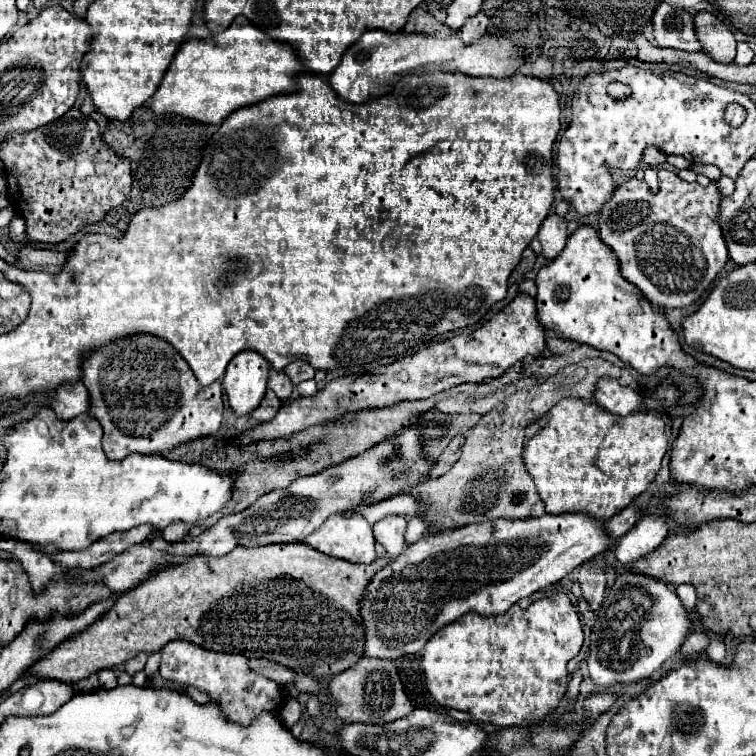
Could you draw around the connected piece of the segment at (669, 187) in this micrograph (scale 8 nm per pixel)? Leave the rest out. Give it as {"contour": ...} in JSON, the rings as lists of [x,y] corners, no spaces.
{"contour":[[[659,169],[657,191],[635,177],[617,187],[613,199],[601,209],[599,235],[615,251],[623,277],[637,285],[653,305],[691,307],[729,261],[717,221],[723,199],[715,181],[703,187],[697,181],[683,181],[669,169]]]}

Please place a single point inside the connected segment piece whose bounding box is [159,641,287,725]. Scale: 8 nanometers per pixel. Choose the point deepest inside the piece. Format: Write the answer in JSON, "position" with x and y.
{"position":[242,695]}

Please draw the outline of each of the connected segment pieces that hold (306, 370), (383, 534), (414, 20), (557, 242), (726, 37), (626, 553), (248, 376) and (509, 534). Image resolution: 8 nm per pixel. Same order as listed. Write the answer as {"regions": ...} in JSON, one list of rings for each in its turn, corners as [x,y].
{"regions":[[[[297,359],[297,361],[293,361],[293,363],[289,363],[289,365],[285,367],[285,373],[289,375],[289,379],[291,379],[295,385],[299,385],[301,381],[311,379],[313,373],[315,373],[315,369],[313,369],[307,361]]],[[[385,517],[373,525],[373,535],[375,541],[381,543],[391,557],[397,557],[405,547],[405,529],[405,517]]],[[[419,5],[417,9],[413,9],[413,13],[407,19],[407,25],[403,27],[403,31],[409,33],[433,33],[433,35],[445,35],[451,29],[447,29],[447,25],[441,25],[427,9],[423,9],[423,5]]],[[[549,215],[541,229],[539,229],[539,235],[537,239],[541,241],[541,247],[543,247],[543,257],[545,259],[555,259],[563,247],[565,247],[565,241],[567,241],[569,233],[567,233],[567,227],[565,227],[565,221],[557,215]]],[[[699,11],[695,17],[697,41],[701,41],[701,51],[711,55],[719,63],[731,63],[735,59],[735,37],[721,17]]],[[[643,517],[629,533],[625,533],[615,547],[617,561],[623,565],[635,563],[649,555],[667,537],[669,525],[665,517]]],[[[257,351],[239,353],[227,365],[227,371],[223,375],[223,387],[225,387],[227,399],[229,399],[229,405],[235,413],[235,417],[245,417],[245,415],[253,413],[253,409],[257,409],[257,405],[261,403],[261,399],[267,391],[267,373],[269,373],[269,369],[271,369],[271,365]]],[[[583,513],[565,515],[543,515],[537,519],[493,519],[485,523],[463,525],[457,529],[447,529],[441,533],[429,533],[407,549],[389,565],[373,575],[369,587],[365,587],[365,597],[359,601],[361,625],[365,631],[365,653],[379,659],[399,659],[409,653],[419,653],[429,637],[443,629],[445,625],[461,619],[465,613],[481,613],[483,617],[501,615],[519,599],[545,589],[569,575],[575,567],[591,561],[601,551],[609,549],[613,541],[605,535],[601,521],[587,517]]]]}

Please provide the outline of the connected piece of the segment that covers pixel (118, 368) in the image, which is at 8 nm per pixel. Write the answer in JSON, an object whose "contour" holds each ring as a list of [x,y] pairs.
{"contour":[[[139,335],[139,337],[133,337],[129,341],[121,341],[121,343],[115,343],[115,345],[107,345],[103,349],[99,349],[97,353],[93,353],[85,365],[83,365],[83,383],[87,385],[87,391],[91,395],[91,415],[101,423],[105,435],[103,435],[103,449],[107,453],[109,459],[125,459],[127,455],[131,453],[143,453],[143,455],[163,455],[175,447],[181,447],[185,443],[191,443],[195,439],[201,439],[201,437],[207,437],[207,435],[215,435],[221,427],[221,419],[223,419],[223,391],[221,391],[221,383],[215,381],[213,385],[209,387],[201,387],[199,381],[195,379],[191,367],[183,361],[183,357],[165,341],[153,337],[153,335]]]}

